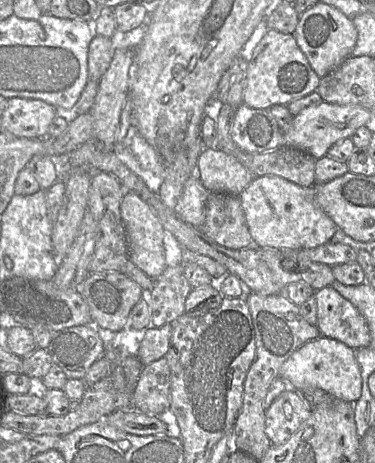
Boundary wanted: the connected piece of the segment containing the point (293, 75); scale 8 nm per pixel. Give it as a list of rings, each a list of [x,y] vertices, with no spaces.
[[[267,30],[248,62],[243,103],[254,109],[270,109],[274,105],[288,105],[294,100],[316,92],[320,81],[321,78],[312,69],[293,34]]]

